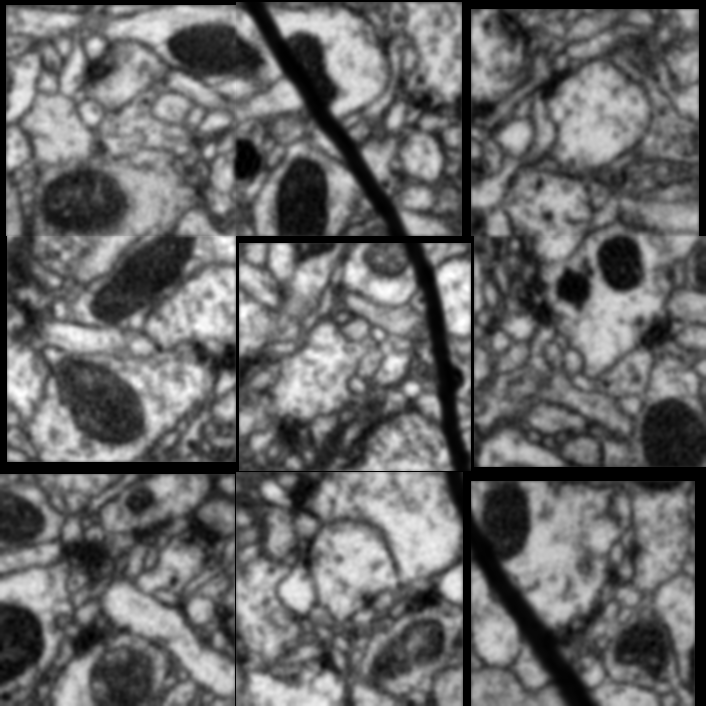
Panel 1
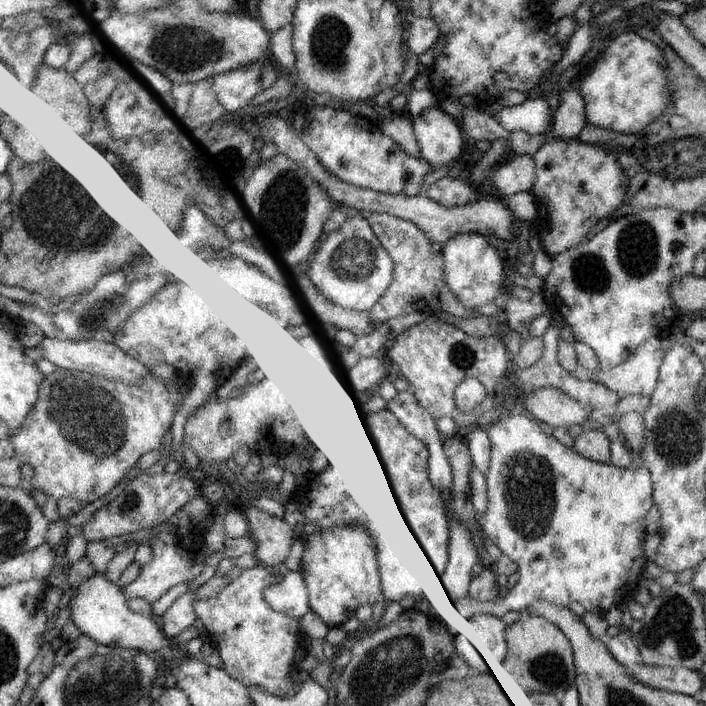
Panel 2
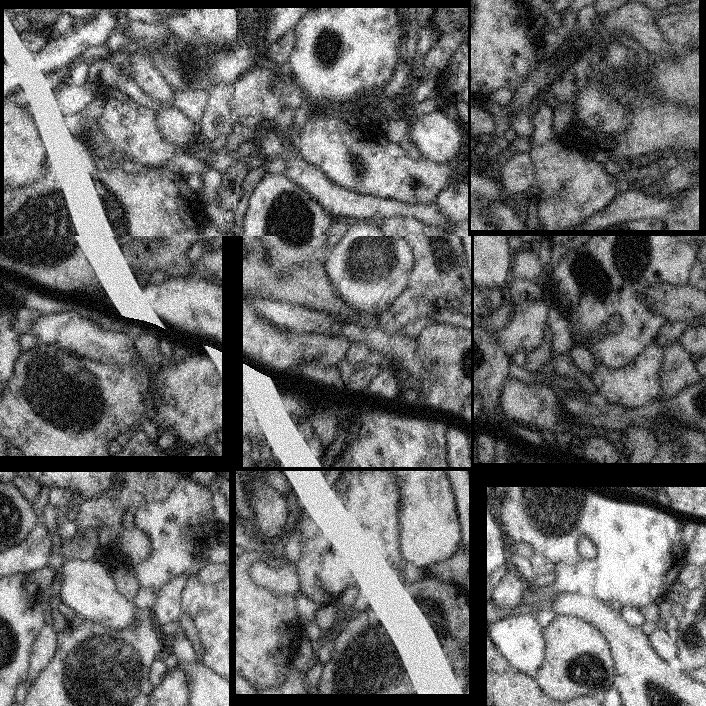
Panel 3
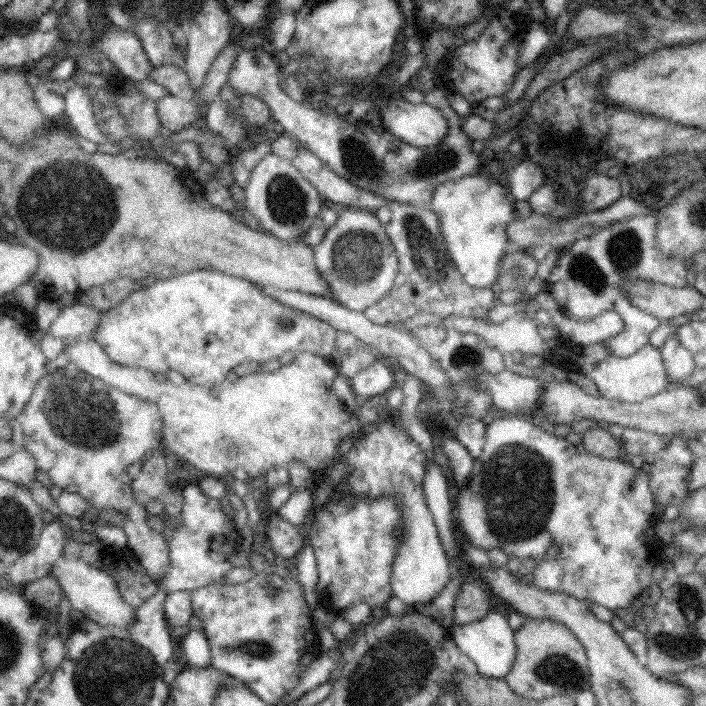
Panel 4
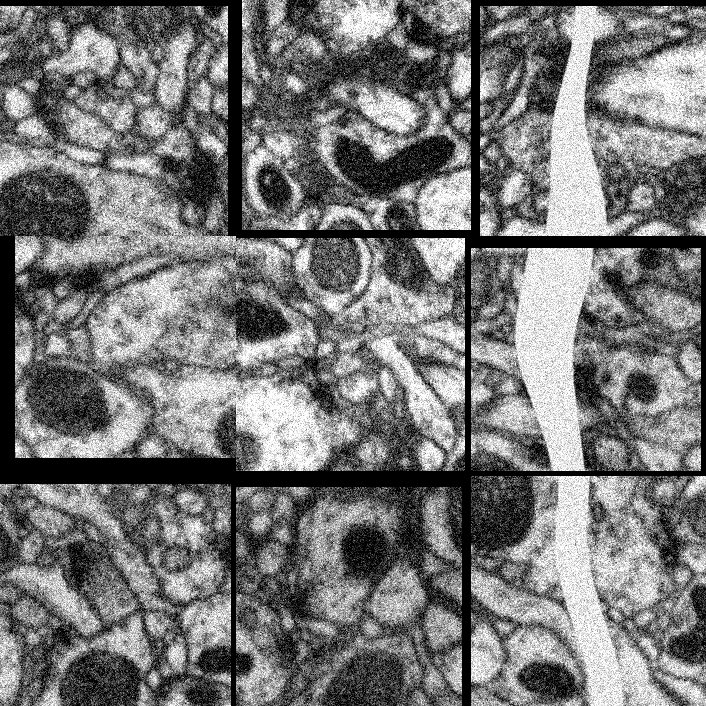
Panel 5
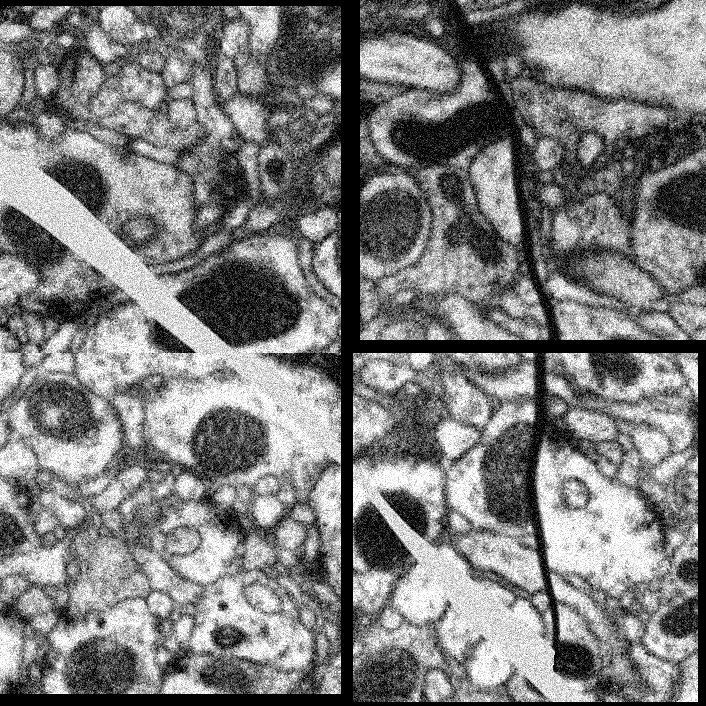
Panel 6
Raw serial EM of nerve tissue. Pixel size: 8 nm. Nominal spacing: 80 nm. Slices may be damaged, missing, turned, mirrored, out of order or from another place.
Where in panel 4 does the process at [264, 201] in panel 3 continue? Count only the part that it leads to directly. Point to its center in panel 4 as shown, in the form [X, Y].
[279, 197]

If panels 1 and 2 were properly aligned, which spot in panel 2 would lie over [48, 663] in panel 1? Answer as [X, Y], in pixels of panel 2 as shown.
[27, 678]

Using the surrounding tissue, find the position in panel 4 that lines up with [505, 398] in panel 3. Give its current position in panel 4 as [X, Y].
[502, 392]

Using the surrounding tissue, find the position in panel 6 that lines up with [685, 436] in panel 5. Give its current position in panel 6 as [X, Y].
[667, 408]

